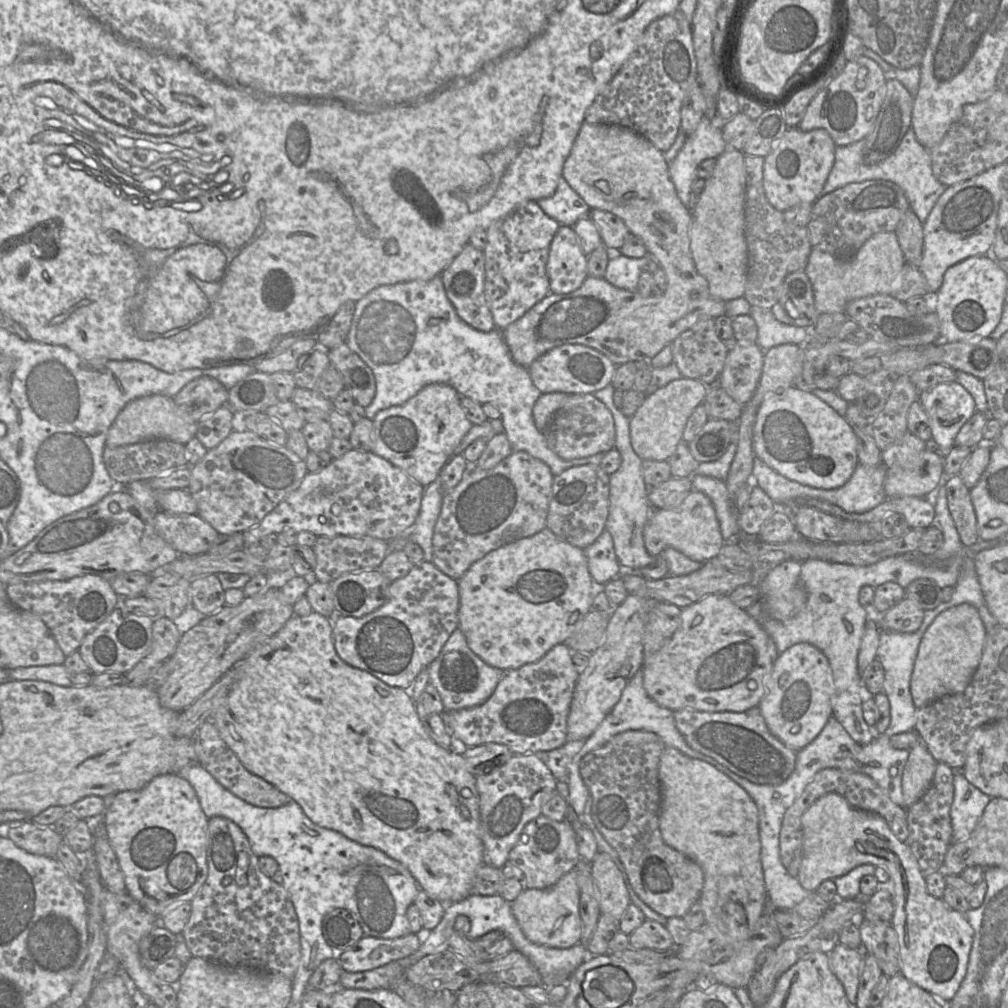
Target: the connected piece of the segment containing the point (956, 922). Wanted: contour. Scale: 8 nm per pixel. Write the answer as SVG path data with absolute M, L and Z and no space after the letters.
M835 792L826 793L815 800L803 813L801 824L802 860L796 877L801 886L808 892L815 892L823 881L845 875L858 865L883 866L890 876L890 880L882 883L882 887L887 888L892 896L894 912L891 925L898 936L900 973L939 1000L950 1001L966 975L974 930L964 913L949 907L942 898L928 893L925 873L920 869L909 846L893 834L881 816L854 808Z

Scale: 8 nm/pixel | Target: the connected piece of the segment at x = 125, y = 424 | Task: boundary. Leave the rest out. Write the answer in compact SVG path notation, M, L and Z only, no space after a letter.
M149 395L129 401L117 414L106 436L106 446L115 448L150 439L167 439L183 445L197 433L197 423L186 417L175 405L174 399L163 395Z

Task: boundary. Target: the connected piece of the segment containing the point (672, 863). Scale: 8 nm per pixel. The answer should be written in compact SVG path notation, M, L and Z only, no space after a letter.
M624 731L587 753L579 772L590 793L593 823L617 852L633 891L656 913L682 918L700 898L704 873L696 862L665 844L660 833L658 766L665 747L653 732Z

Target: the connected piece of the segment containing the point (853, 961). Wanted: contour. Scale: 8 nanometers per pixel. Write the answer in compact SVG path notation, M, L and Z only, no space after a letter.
M840 943L826 953L831 971L842 983L848 1001L853 1004L857 1002L859 976L864 953L868 952L852 949Z

